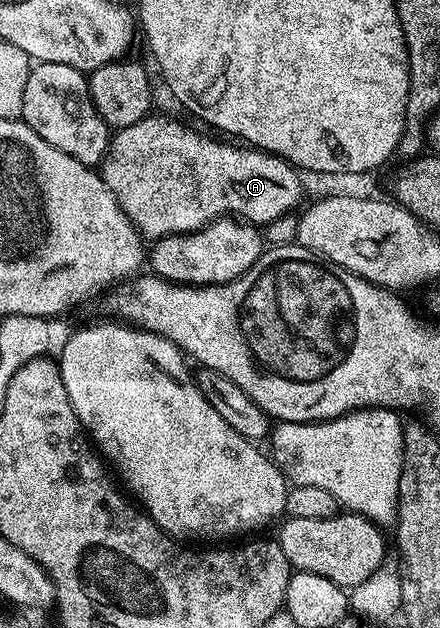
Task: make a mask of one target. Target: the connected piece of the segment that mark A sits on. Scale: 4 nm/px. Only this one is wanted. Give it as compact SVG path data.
M155 116L142 117L137 123L118 130L110 138L107 154L101 162L102 179L115 196L115 204L144 238L158 239L170 233L192 233L224 215L234 215L256 227L264 227L270 221L285 216L302 199L300 170L283 158L227 139L214 141L211 137L203 138L197 130L171 117Z

